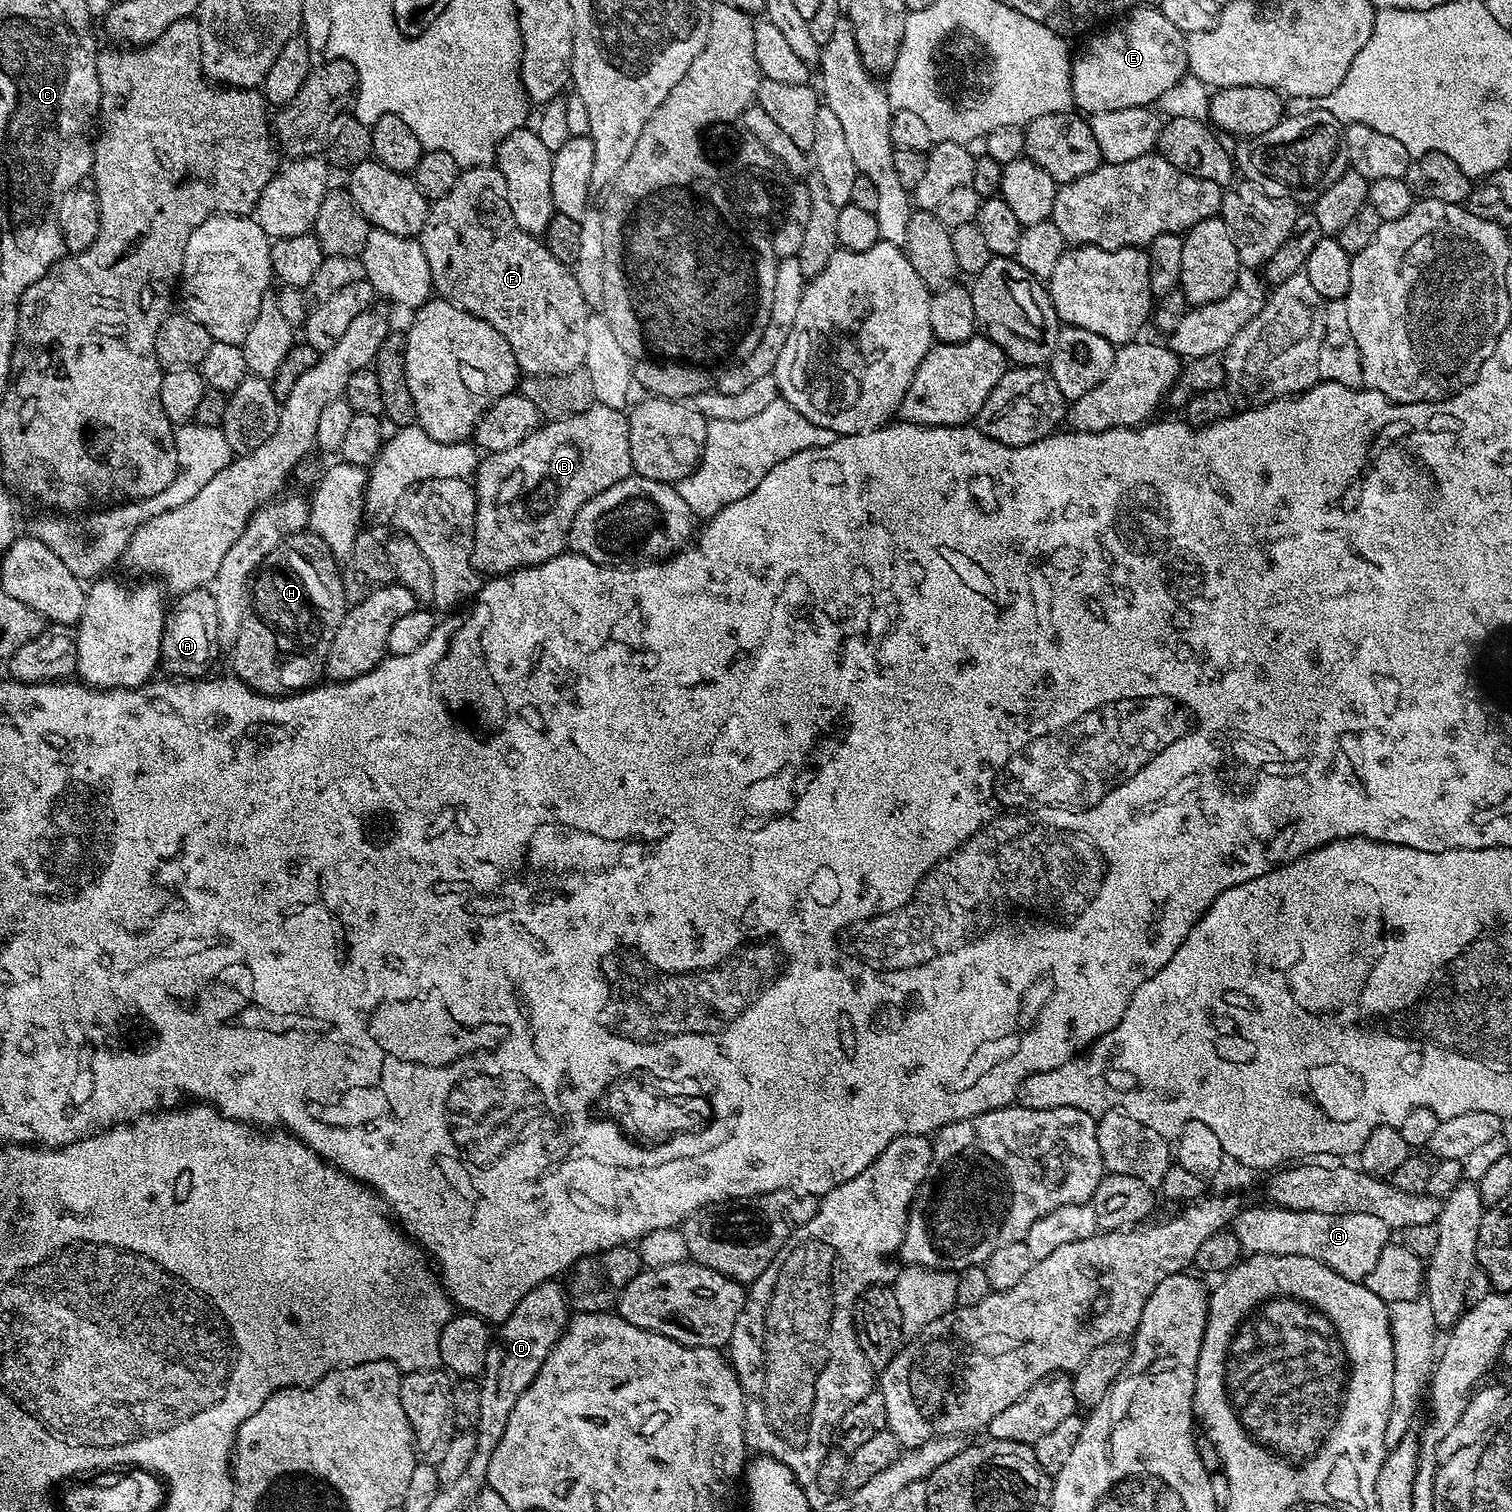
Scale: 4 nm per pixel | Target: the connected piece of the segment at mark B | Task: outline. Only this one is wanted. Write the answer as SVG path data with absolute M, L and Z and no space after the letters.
M599 402L577 416L541 423L536 431L518 442L518 446L510 446L510 450L487 453L474 473L476 521L472 565L477 572L491 578L565 555L574 514L578 514L594 494L602 494L602 490L630 475L633 470L628 417L621 409Z

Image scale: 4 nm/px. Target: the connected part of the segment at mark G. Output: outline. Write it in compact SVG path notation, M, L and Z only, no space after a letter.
M1263 1206L1241 1210L1230 1225L1230 1231L1240 1239L1241 1249L1254 1256L1301 1256L1314 1258L1330 1270L1342 1274L1347 1280L1364 1281L1378 1266L1382 1250L1390 1242L1390 1230L1386 1222L1381 1222L1370 1214L1318 1214L1317 1212L1299 1212L1289 1208Z

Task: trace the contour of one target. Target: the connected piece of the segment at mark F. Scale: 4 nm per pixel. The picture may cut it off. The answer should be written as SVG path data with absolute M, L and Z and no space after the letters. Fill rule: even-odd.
M495 166L463 169L458 182L454 182L454 190L429 203L426 226L422 226L418 239L430 262L435 295L494 326L494 330L506 338L521 373L553 376L572 372L583 365L590 309L582 290L578 290L575 271L558 262L547 244L523 232L518 222L514 222L506 194L506 178L502 178Z

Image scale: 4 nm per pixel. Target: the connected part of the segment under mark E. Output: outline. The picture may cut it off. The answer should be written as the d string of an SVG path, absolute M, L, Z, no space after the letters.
M1133 7L1116 23L1108 26L1113 28L1100 30L1105 32L1097 31L1088 38L1093 40L1086 41L1080 53L1072 56L1072 102L1081 113L1151 105L1188 72L1188 55L1184 53L1182 33L1166 22L1159 7Z

